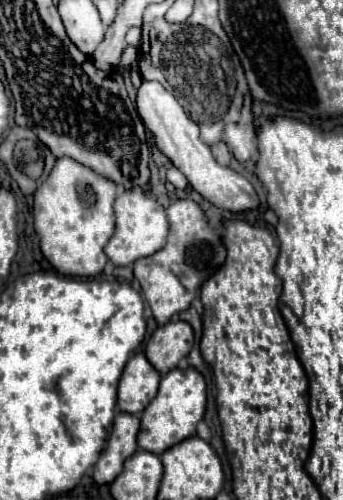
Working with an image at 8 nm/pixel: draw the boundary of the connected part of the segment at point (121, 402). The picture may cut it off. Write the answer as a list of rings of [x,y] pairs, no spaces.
[[[144,353],[134,355],[120,377],[118,385],[118,409],[138,415],[154,399],[160,383],[160,373],[148,363]]]

